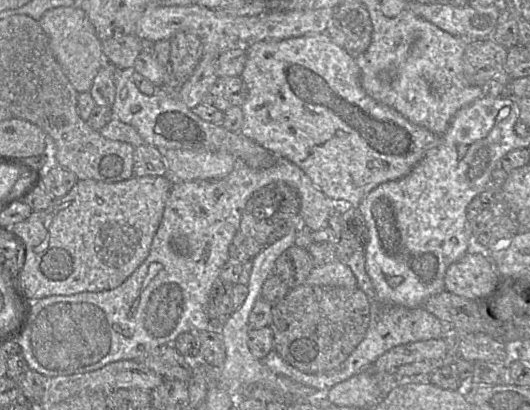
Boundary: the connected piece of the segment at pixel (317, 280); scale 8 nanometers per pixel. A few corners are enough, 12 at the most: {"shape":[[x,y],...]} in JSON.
{"shape":[[347,264],[314,267],[305,284],[357,288]]}

